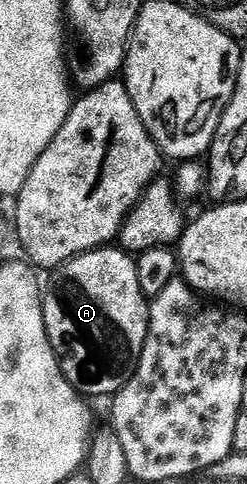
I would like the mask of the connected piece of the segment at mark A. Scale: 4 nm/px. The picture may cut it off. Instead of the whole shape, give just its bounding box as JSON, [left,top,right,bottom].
[43,248,149,400]

